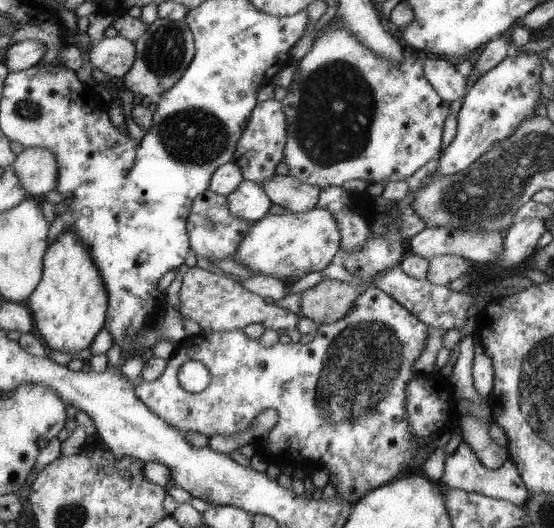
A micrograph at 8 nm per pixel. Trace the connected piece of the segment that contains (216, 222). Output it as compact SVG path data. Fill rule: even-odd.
M208 189L193 197L191 208L186 220L186 232L190 250L195 255L202 256L207 261L214 262L221 259L231 259L241 238L253 226L253 222L247 222L243 218L231 216L227 209L227 200L225 196L214 194Z

